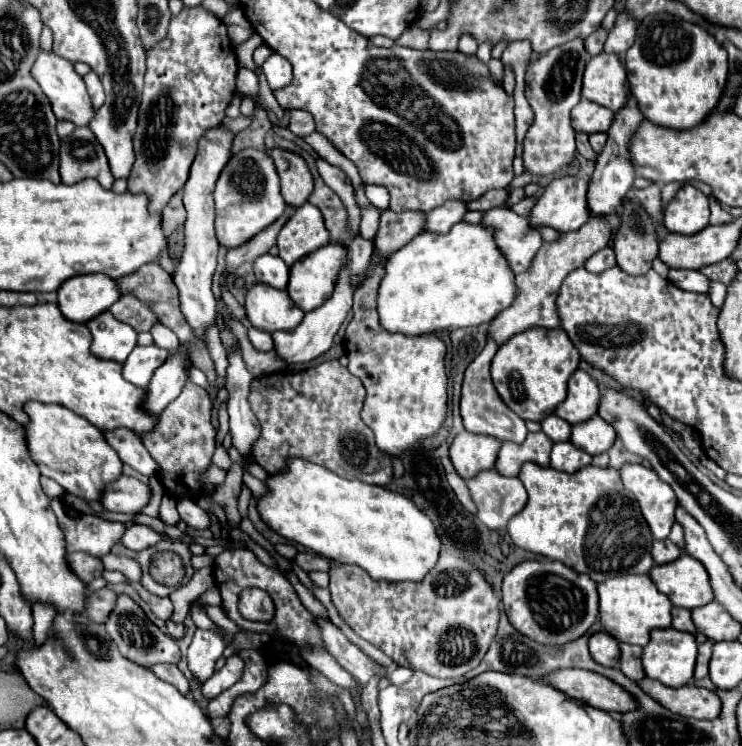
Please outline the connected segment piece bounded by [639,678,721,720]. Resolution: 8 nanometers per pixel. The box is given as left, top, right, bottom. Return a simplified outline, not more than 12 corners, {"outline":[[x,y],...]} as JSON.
{"outline":[[651,678],[639,686],[675,714],[711,720],[721,700],[695,684],[667,688]]}

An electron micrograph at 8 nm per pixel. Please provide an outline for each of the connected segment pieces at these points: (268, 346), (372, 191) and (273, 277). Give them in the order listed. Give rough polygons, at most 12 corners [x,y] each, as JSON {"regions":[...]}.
{"regions":[[[257,328],[249,330],[249,340],[259,352],[275,348],[271,334]],[[365,186],[365,196],[381,210],[389,208],[385,186]],[[279,256],[253,262],[257,282],[287,288],[289,268]]]}

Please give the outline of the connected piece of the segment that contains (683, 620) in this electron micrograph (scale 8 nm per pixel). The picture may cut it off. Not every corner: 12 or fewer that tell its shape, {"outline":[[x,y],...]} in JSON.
{"outline":[[673,608],[673,628],[697,632],[687,608]]}

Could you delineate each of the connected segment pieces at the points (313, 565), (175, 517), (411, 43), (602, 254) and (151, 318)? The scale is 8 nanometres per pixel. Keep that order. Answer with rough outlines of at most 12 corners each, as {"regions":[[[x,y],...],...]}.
{"regions":[[[299,552],[295,562],[305,570],[329,572],[331,562],[313,552]],[[163,494],[159,516],[165,524],[177,524],[175,498]],[[417,24],[407,28],[399,40],[401,46],[425,50],[431,30]],[[611,246],[595,252],[585,268],[603,272],[615,266],[615,252]],[[121,296],[109,310],[137,332],[149,332],[157,316],[135,296]]]}

